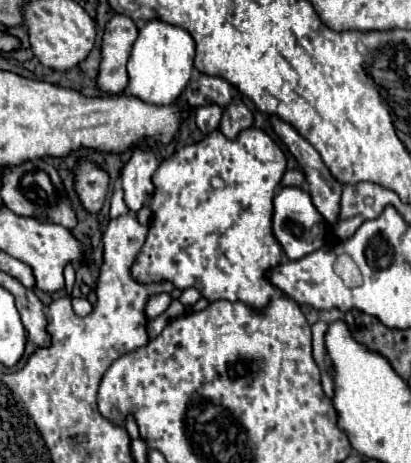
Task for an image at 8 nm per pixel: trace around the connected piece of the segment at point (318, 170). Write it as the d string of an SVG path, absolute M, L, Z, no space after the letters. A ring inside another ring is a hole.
M276 115L270 117L270 125L272 125L274 133L280 137L280 141L288 147L288 151L296 157L296 161L306 177L308 193L310 193L312 203L318 209L318 213L328 223L336 223L342 185L330 175L328 167L320 159L320 153L292 125L278 119Z

